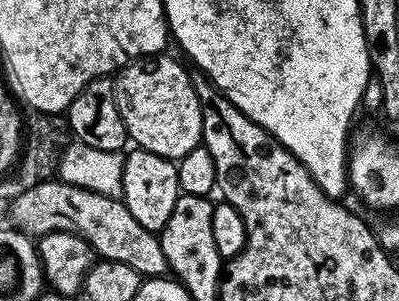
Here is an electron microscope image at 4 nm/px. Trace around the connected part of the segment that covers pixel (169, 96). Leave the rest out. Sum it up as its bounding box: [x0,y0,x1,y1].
[114,53,204,161]

